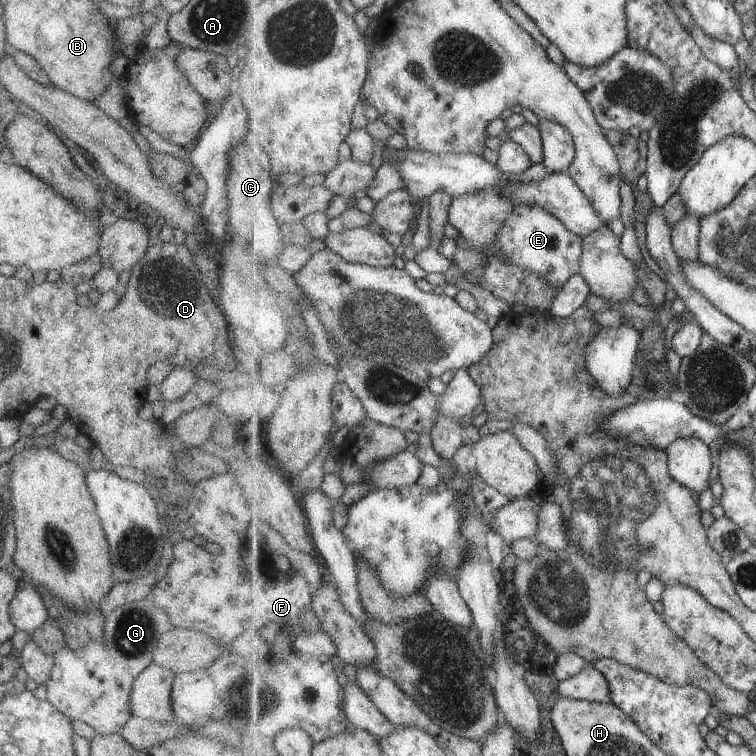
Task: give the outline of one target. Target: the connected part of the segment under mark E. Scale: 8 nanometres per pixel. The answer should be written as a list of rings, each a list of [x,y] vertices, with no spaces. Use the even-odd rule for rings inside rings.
[[[519,204],[502,224],[501,232],[489,248],[495,256],[501,256],[511,264],[539,272],[553,290],[560,291],[571,276],[581,272],[584,238],[569,230],[562,220],[547,212],[547,208]]]

